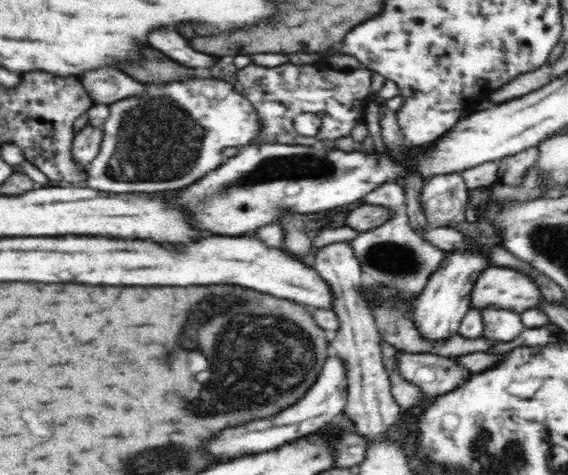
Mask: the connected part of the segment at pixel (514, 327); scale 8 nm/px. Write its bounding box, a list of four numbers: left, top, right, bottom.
[480,307,526,343]

